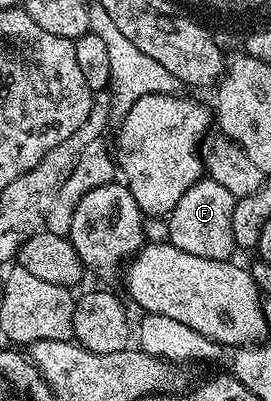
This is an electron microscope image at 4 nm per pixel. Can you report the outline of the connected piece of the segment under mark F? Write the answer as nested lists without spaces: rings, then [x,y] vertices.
[[[208,178],[196,180],[179,198],[179,202],[167,217],[169,223],[168,243],[187,254],[195,254],[199,258],[212,260],[229,260],[235,252],[233,235],[231,234],[231,210],[235,210],[237,200],[219,182]]]

